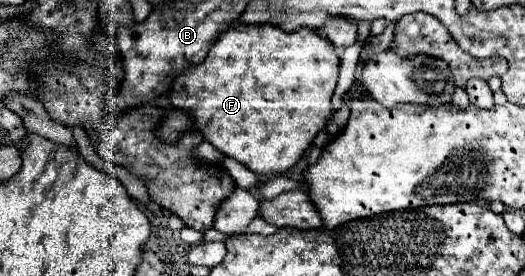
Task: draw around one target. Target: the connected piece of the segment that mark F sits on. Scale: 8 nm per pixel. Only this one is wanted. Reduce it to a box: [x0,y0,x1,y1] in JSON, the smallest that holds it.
[171,23,341,175]

